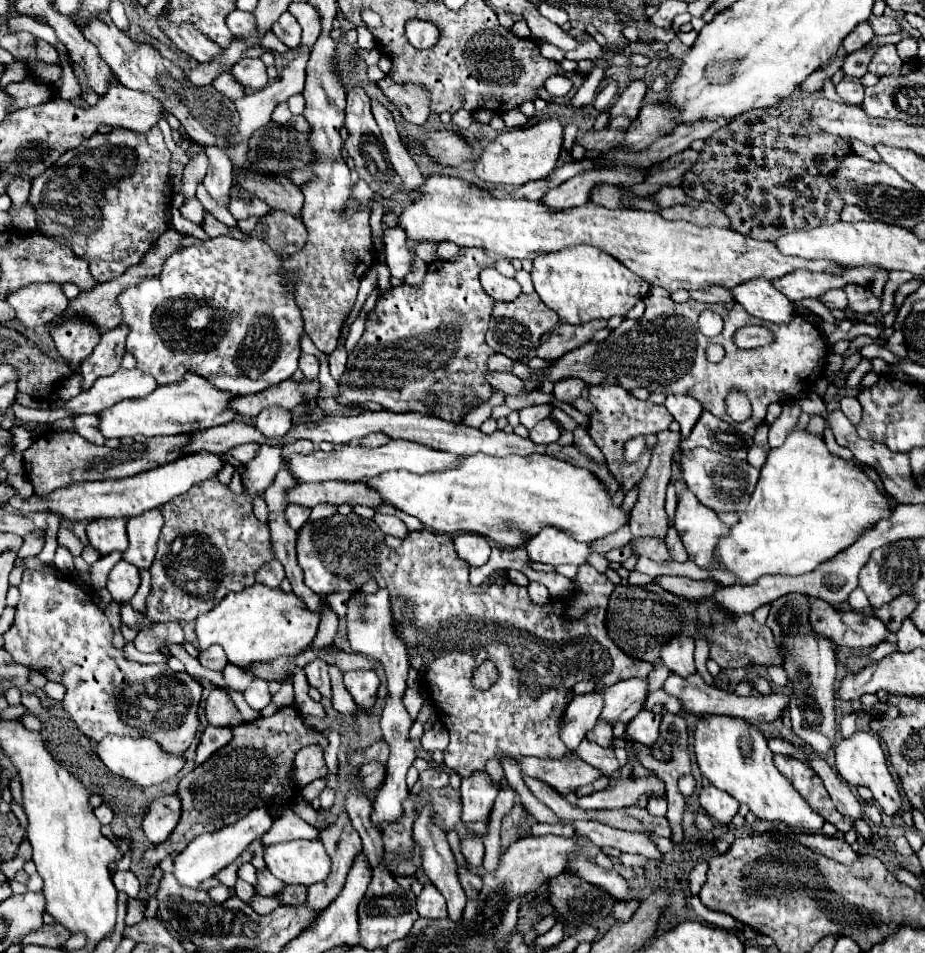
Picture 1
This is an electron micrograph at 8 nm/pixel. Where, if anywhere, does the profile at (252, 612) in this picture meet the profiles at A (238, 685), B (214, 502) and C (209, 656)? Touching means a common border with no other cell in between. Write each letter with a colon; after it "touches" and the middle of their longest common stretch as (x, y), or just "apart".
A: touches (236, 665)
B: touches (222, 600)
C: touches (222, 649)

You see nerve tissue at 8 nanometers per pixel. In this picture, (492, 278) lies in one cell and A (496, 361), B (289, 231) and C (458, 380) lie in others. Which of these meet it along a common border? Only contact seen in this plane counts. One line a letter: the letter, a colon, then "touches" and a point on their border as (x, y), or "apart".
A: apart
B: apart
C: touches (482, 284)

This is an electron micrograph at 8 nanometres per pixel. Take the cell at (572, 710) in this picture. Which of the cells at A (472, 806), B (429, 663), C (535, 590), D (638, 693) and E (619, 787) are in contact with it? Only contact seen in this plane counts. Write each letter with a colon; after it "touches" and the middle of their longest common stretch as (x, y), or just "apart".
A: apart
B: touches (563, 743)
C: apart
D: touches (603, 702)
E: apart

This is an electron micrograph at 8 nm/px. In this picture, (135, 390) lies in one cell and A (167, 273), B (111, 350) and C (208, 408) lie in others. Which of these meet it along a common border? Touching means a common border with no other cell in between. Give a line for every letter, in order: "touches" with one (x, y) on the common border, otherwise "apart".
A: touches (148, 373)
B: touches (99, 377)
C: touches (128, 398)

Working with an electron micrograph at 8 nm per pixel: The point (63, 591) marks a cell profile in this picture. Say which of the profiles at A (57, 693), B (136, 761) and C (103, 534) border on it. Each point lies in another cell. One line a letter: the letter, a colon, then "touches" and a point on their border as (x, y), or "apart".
A: touches (62, 685)
B: touches (157, 744)
C: apart

